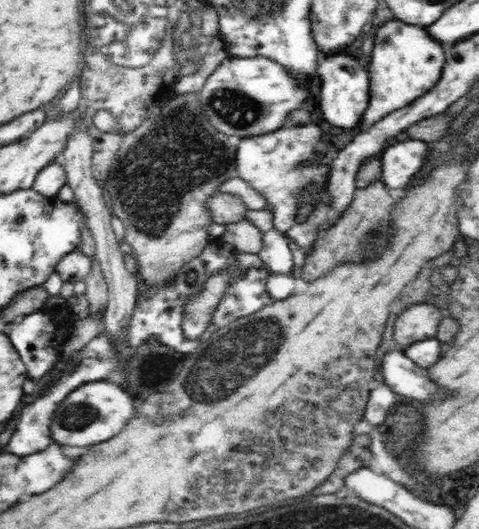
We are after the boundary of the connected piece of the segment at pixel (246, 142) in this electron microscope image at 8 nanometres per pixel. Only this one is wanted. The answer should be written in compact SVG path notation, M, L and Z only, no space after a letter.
M314 123L290 129L276 129L272 133L240 138L236 154L237 175L248 181L256 191L266 197L273 214L273 227L284 234L293 225L301 223L298 219L298 205L309 205L314 208L316 202L306 187L313 183L320 190L320 201L331 203L332 196L326 191L330 165L312 165L320 159L322 149L326 147L322 139L322 129Z

